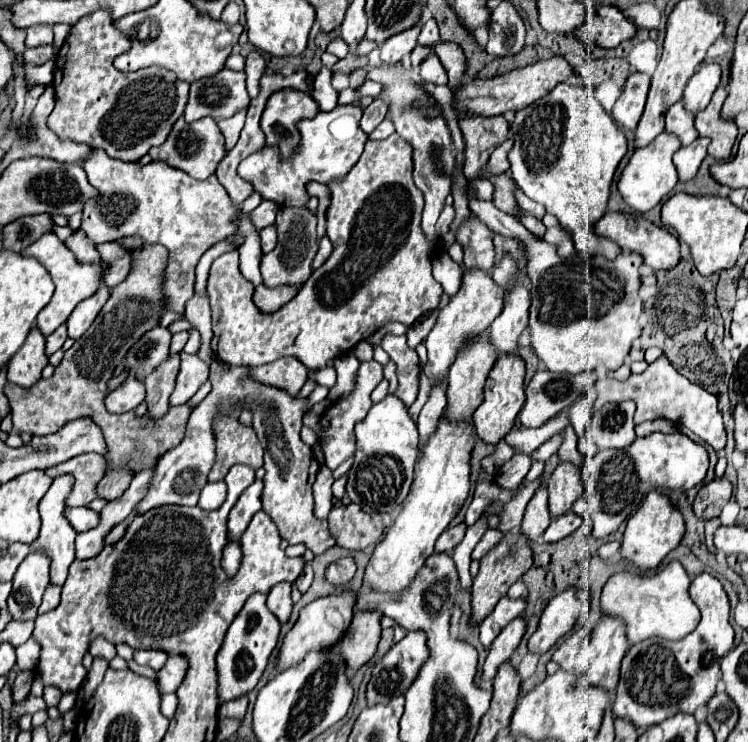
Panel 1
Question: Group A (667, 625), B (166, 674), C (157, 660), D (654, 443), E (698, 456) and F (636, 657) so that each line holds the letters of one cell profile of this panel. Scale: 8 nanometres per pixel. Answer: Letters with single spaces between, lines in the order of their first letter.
A
B
C
D E
F

